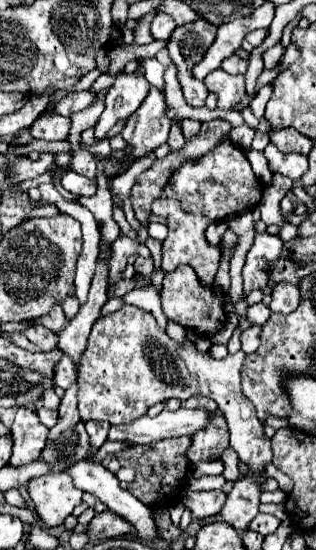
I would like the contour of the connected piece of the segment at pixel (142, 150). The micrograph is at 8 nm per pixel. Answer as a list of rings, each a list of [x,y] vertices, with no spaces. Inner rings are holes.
[[[152,87],[142,107],[134,115],[130,115],[126,127],[120,133],[130,147],[126,159],[130,163],[138,161],[152,153],[156,147],[160,147],[162,143],[166,143],[170,123],[172,121],[166,117],[164,93]]]

